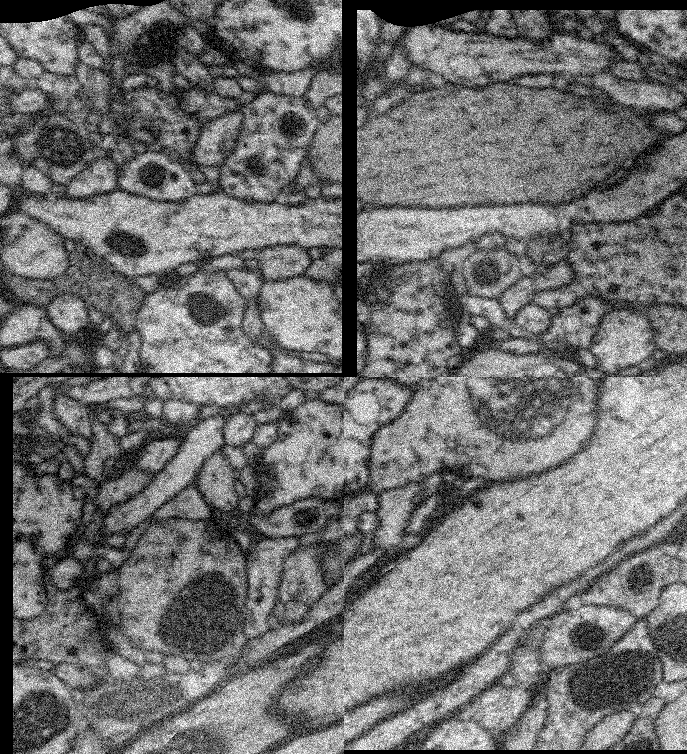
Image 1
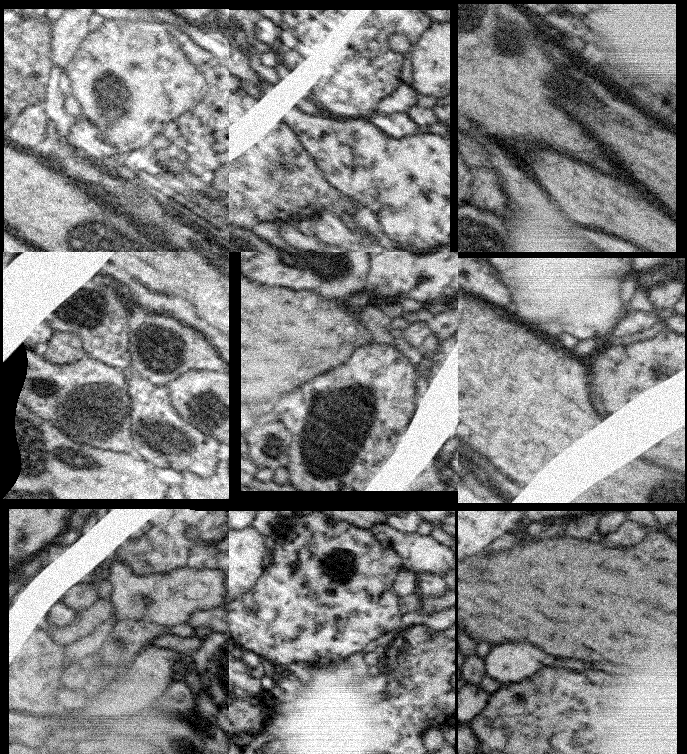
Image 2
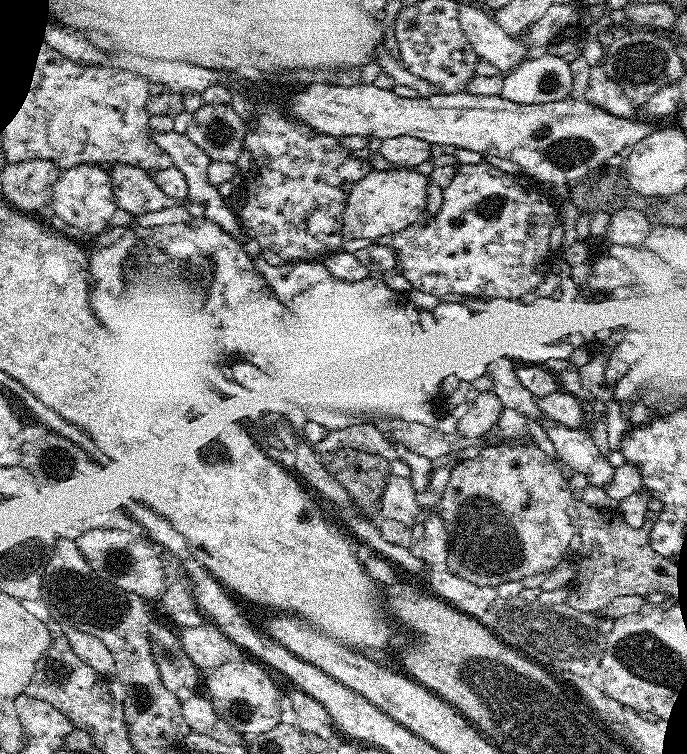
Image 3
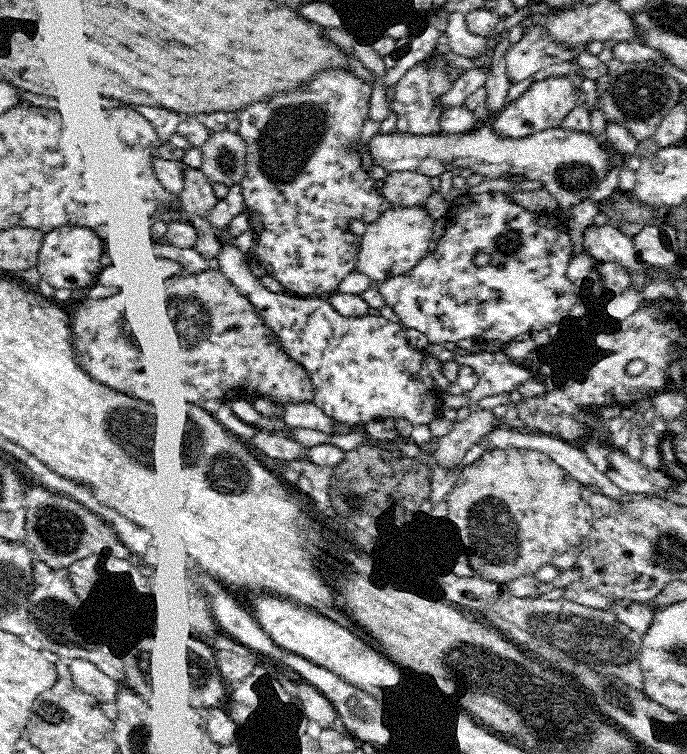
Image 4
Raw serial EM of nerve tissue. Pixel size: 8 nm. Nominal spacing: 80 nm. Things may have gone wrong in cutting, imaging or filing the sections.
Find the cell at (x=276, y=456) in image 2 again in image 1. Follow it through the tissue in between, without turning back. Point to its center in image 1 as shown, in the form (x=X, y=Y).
(x=488, y=274)

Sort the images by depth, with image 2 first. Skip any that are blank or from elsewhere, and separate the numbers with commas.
2, 4, 3, 1

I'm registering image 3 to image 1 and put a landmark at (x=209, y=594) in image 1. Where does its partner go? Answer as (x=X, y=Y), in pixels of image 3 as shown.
(x=481, y=518)

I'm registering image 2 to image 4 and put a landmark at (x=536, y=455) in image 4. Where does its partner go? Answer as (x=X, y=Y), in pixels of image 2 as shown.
(x=154, y=26)

